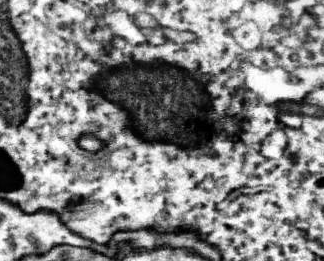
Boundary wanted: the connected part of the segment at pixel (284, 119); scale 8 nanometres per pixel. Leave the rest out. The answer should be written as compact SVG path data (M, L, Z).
M279 111L277 120L283 123L286 127L300 129L302 127L302 115L289 112Z

